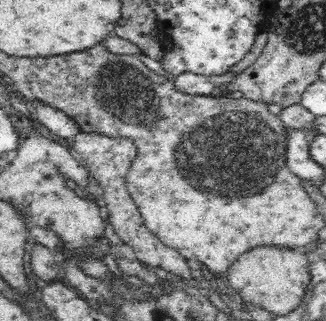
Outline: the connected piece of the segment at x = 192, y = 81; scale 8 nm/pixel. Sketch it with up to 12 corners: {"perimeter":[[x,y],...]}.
{"perimeter":[[189,70],[175,77],[174,87],[185,94],[209,96],[214,87],[237,74],[204,76]]}

